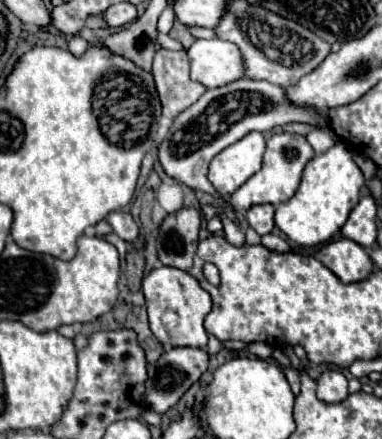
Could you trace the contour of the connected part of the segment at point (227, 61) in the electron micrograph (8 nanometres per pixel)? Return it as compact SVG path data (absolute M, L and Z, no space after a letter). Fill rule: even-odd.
M197 39L187 53L191 61L191 79L207 89L223 87L243 77L243 61L235 43Z

